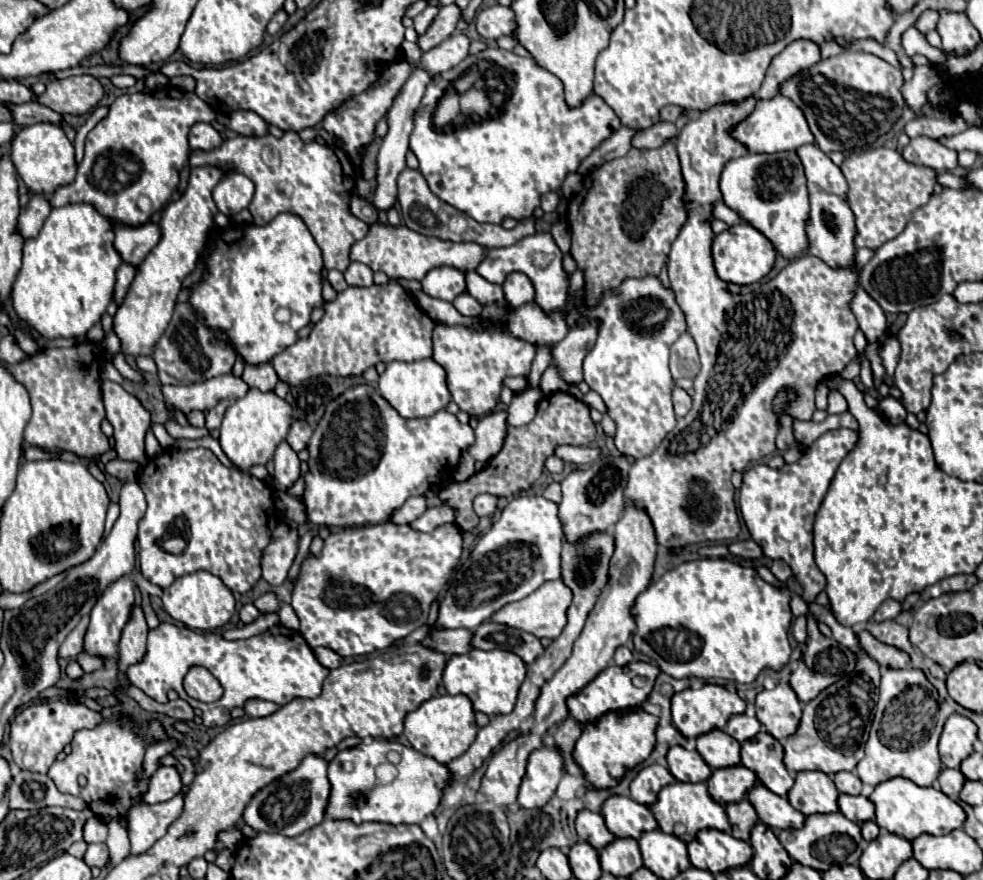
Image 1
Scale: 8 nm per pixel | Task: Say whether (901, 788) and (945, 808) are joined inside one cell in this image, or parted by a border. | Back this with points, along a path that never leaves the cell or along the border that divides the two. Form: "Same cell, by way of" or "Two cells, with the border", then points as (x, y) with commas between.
Same cell, by way of (924, 795)

